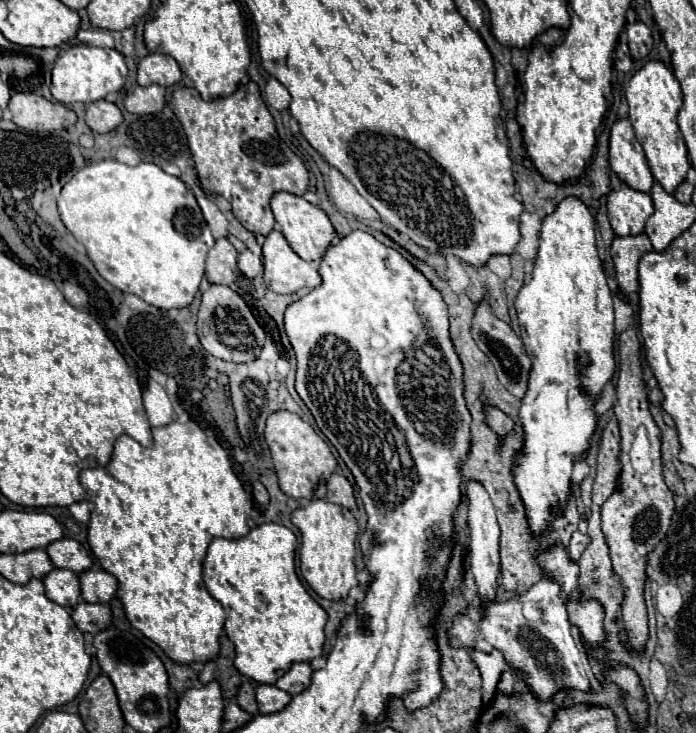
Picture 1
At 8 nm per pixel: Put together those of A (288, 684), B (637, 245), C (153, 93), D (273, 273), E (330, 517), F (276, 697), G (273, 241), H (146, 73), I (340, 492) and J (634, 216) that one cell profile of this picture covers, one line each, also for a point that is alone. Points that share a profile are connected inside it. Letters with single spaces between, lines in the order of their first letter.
A
B
C
D G
E
F
H
I
J

